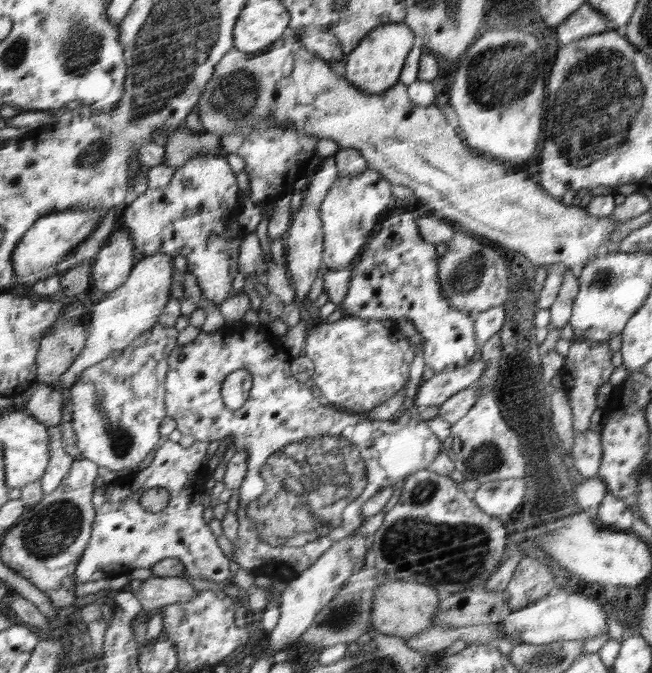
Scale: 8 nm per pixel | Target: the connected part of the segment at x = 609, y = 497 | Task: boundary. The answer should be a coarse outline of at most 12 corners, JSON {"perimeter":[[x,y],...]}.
{"perimeter":[[607,492],[594,511],[607,528],[631,530],[633,512]]}

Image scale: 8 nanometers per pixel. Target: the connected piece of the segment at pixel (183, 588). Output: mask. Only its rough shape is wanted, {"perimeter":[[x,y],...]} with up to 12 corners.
{"perimeter":[[150,576],[134,596],[142,609],[160,610],[194,599],[180,577]]}

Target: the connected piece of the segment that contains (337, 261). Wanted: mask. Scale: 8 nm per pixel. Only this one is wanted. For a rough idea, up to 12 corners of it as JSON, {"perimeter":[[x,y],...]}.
{"perimeter":[[381,171],[336,179],[320,209],[323,265],[362,254],[392,202]]}

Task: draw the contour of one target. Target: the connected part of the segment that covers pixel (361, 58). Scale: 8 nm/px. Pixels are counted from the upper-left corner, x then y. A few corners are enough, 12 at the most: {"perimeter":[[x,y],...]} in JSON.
{"perimeter":[[404,23],[374,29],[346,56],[365,94],[399,84],[414,34]]}

